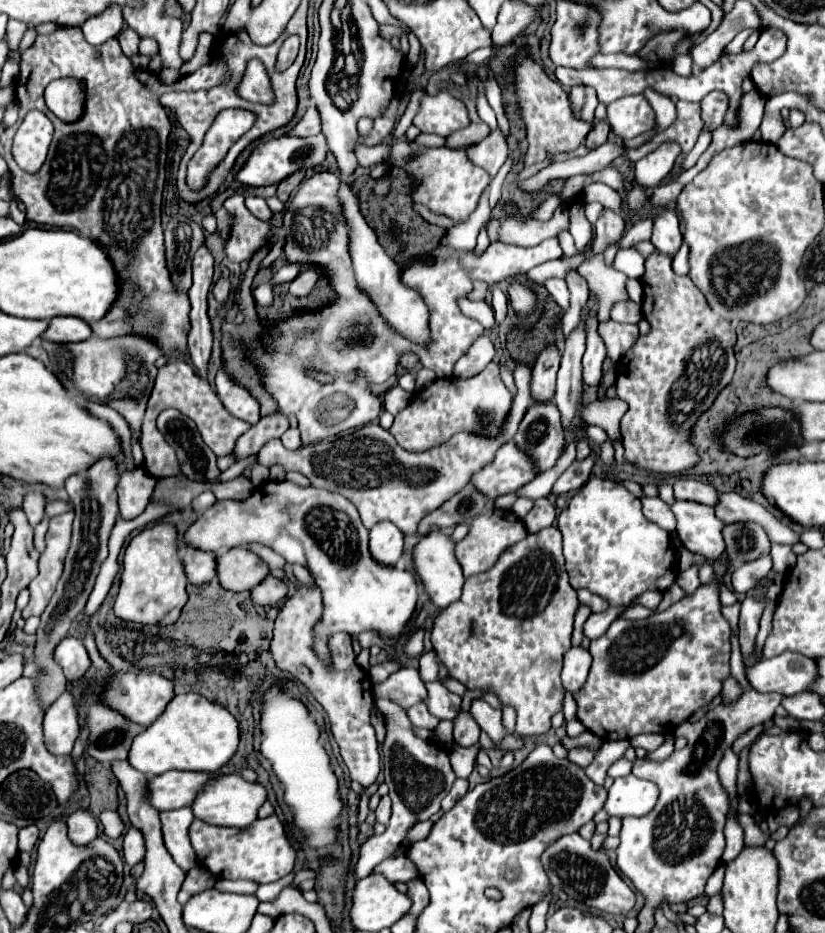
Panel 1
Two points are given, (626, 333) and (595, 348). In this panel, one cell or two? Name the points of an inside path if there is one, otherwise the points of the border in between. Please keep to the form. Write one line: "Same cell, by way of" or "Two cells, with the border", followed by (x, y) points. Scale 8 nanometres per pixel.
Two cells, with the border (599, 323), (600, 336), (604, 339), (604, 342), (607, 346), (607, 357)

